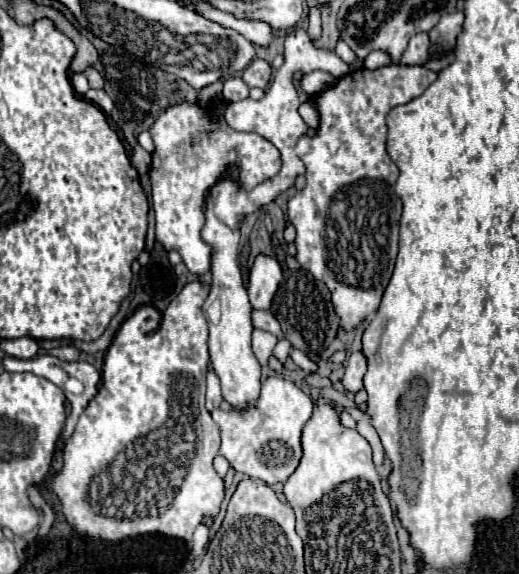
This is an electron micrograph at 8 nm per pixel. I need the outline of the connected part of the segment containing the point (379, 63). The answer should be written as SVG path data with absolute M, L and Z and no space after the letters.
M371 53L371 55L367 57L367 61L365 61L365 67L371 69L371 71L375 71L375 69L379 69L379 67L385 67L387 63L389 63L389 57L387 57L385 53Z

